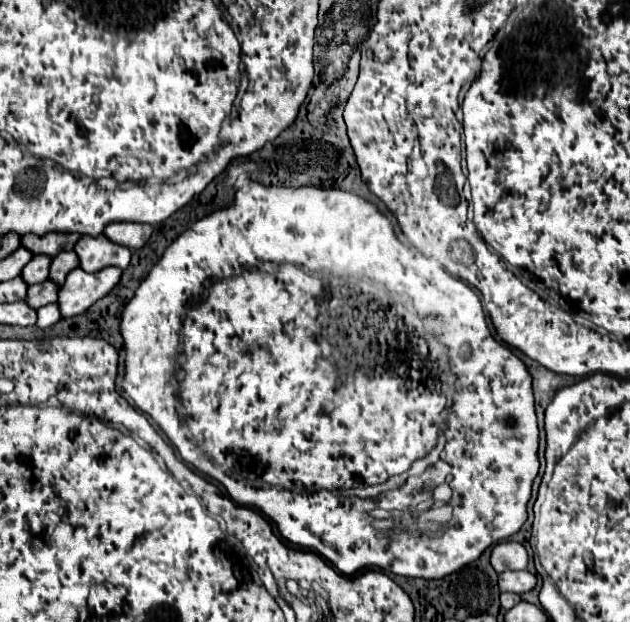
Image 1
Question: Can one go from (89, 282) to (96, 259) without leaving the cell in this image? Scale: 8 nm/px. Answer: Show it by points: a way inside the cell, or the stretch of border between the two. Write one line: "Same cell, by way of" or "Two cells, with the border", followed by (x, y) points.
Two cells, with the border (79, 266), (81, 267), (81, 269), (84, 269), (89, 273), (96, 273), (97, 271), (100, 271), (101, 269), (110, 266), (120, 267), (123, 270)

